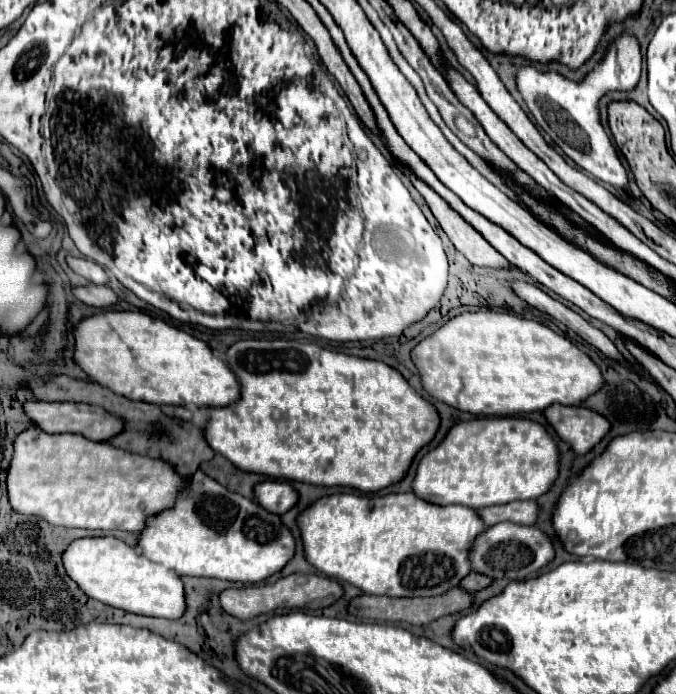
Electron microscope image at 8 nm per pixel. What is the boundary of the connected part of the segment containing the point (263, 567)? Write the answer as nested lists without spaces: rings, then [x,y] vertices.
[[[198,470],[178,496],[174,510],[166,510],[158,518],[150,518],[148,528],[140,534],[140,548],[142,556],[176,570],[180,576],[210,576],[220,580],[258,584],[282,572],[282,568],[294,558],[296,538],[292,530],[282,524],[278,514],[272,514],[258,502],[226,490],[222,484]]]

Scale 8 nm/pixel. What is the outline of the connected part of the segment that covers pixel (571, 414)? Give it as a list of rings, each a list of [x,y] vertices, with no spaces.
[[[550,406],[546,418],[576,454],[588,454],[610,432],[610,420],[584,406]]]

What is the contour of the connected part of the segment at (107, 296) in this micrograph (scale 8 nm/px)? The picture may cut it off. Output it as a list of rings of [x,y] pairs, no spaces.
[[[88,284],[84,288],[74,288],[74,296],[78,300],[82,300],[88,306],[96,306],[96,308],[110,308],[114,304],[118,304],[118,294],[108,288],[108,286],[94,286]]]

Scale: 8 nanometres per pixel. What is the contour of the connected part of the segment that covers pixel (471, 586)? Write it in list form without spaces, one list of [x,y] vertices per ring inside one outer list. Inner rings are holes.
[[[470,572],[468,578],[462,580],[460,586],[462,586],[464,590],[478,592],[478,590],[482,590],[482,588],[488,588],[492,582],[494,582],[494,578],[490,578],[490,576],[484,576],[484,574],[478,574],[478,572]]]

